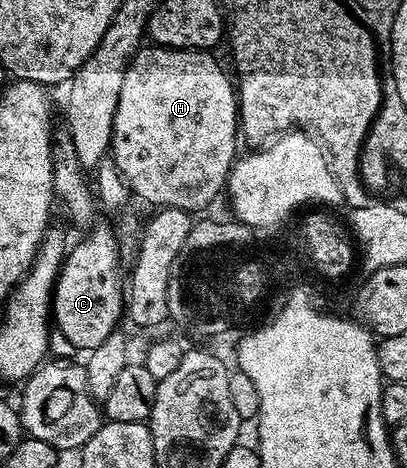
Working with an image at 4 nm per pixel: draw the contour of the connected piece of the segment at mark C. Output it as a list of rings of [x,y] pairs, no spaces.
[[[96,225],[87,232],[80,244],[64,256],[60,278],[52,292],[52,319],[55,330],[77,352],[87,353],[101,347],[112,332],[121,326],[126,311],[126,287],[120,283],[120,240],[117,232]]]

